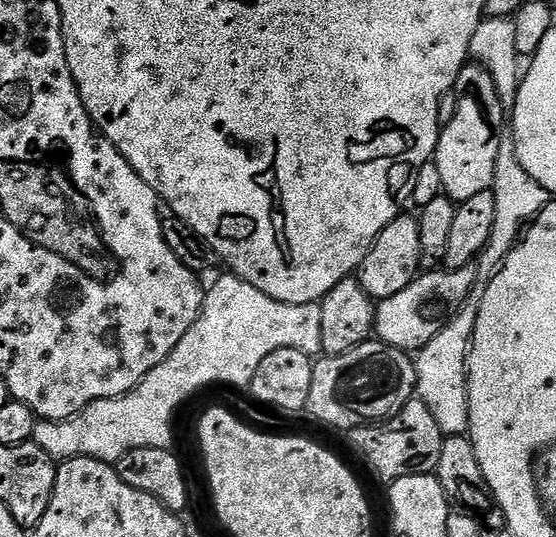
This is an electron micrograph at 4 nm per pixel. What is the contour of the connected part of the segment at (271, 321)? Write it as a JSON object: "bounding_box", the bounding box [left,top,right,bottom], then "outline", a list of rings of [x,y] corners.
{"bounding_box":[33,272,323,464],"outline":[[[225,272],[222,278],[208,283],[205,299],[201,305],[201,314],[187,328],[187,336],[175,344],[175,352],[163,360],[131,392],[118,398],[95,400],[86,410],[80,410],[74,418],[67,422],[46,422],[39,420],[35,424],[33,443],[43,452],[47,452],[55,460],[67,458],[98,458],[100,462],[115,464],[127,452],[135,448],[163,448],[170,449],[173,442],[173,417],[177,409],[188,400],[192,394],[200,392],[204,386],[241,386],[248,387],[255,376],[255,368],[263,364],[263,359],[279,348],[299,348],[310,356],[322,353],[323,332],[321,331],[318,303],[311,304],[283,304],[279,300],[271,300],[259,288],[247,284],[242,278],[232,272]]]}

